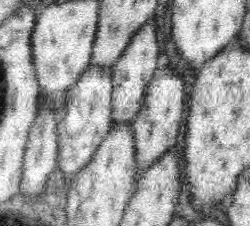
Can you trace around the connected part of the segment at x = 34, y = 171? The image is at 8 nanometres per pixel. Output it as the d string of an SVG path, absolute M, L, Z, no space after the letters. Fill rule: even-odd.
M41 107L37 111L37 118L28 133L27 145L24 151L23 173L20 185L21 195L39 195L46 187L49 177L58 169L58 123L55 109Z

